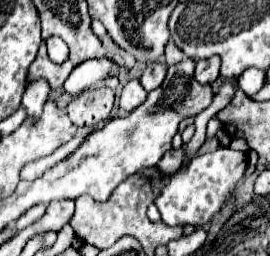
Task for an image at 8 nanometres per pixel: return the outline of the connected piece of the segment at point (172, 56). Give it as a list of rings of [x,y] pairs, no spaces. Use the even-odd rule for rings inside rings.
[[[170,41],[168,45],[166,45],[166,63],[168,65],[174,65],[174,63],[178,63],[178,61],[182,61],[184,59],[184,53],[174,45],[174,41]]]

